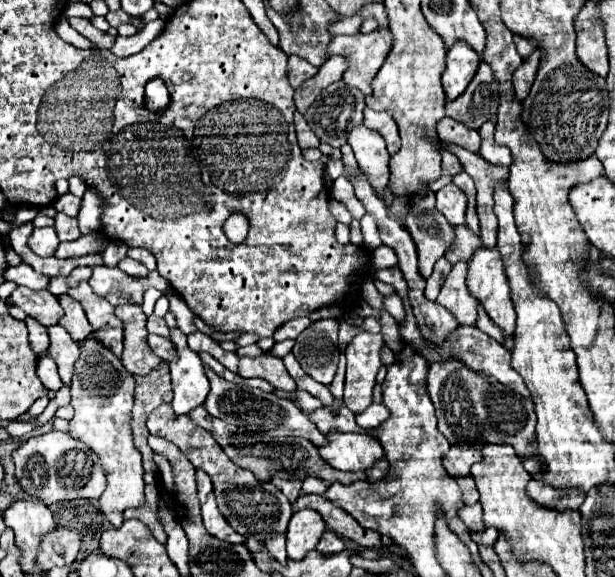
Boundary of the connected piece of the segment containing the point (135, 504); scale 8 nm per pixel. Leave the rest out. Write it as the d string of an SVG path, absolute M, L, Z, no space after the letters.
M85 342L81 346L81 356L75 364L71 384L71 406L75 408L75 416L69 422L69 434L75 440L87 444L99 456L107 478L107 488L99 498L99 506L115 528L123 524L123 508L139 508L145 504L141 454L133 446L131 436L133 388L133 376L111 350L105 350L105 346L99 342Z

